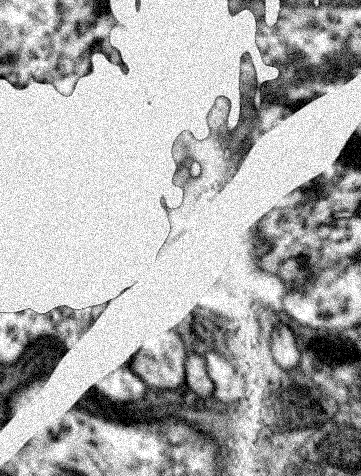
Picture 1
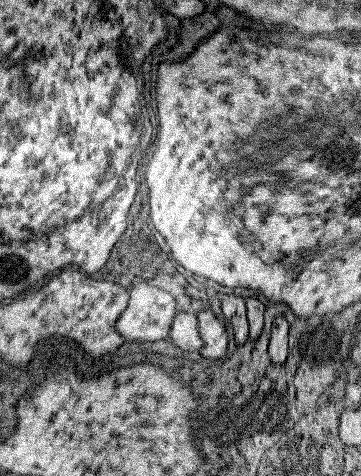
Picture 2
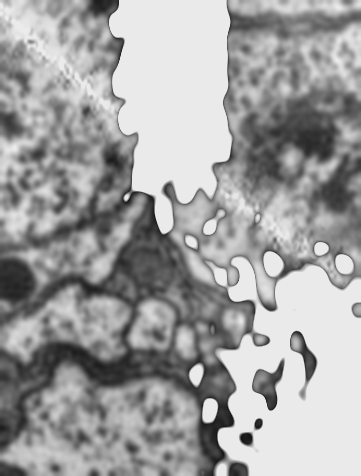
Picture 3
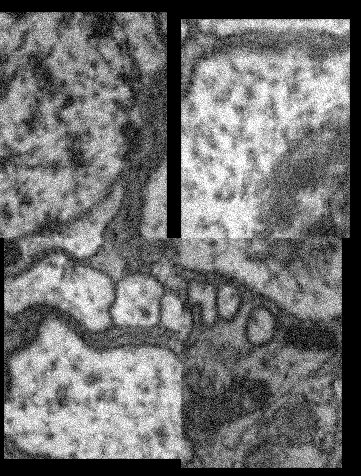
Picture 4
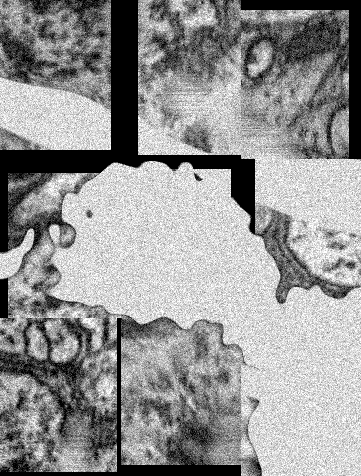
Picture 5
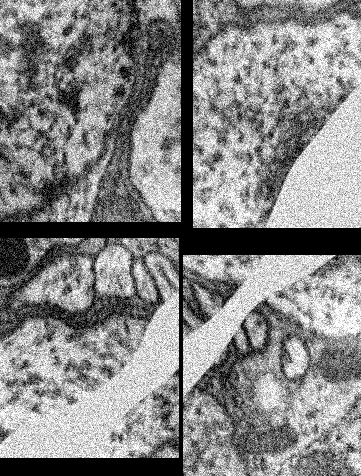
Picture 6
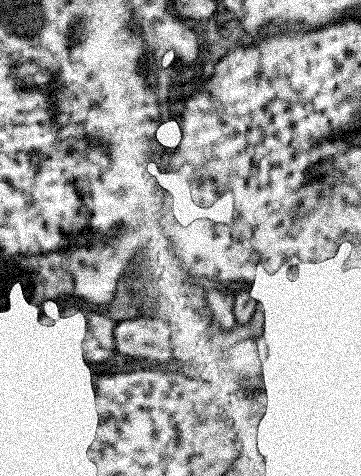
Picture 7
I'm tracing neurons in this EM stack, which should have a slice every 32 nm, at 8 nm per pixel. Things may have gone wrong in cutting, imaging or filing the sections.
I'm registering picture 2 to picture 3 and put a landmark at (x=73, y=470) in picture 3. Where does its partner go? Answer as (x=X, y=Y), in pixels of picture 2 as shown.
(x=60, y=470)

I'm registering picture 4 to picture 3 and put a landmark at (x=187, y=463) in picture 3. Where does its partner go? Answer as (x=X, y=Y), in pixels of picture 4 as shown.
(x=180, y=436)

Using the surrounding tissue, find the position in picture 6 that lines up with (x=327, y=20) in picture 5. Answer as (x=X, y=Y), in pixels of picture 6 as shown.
(x=354, y=349)

